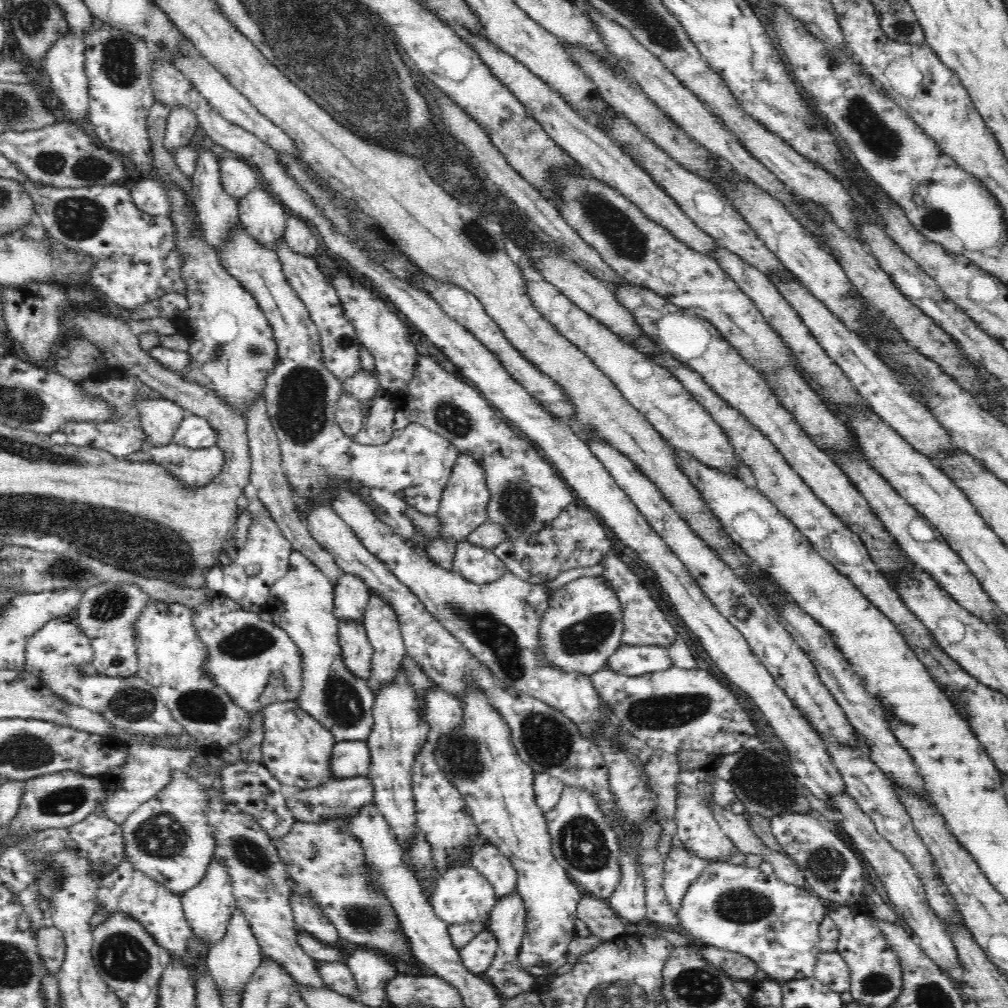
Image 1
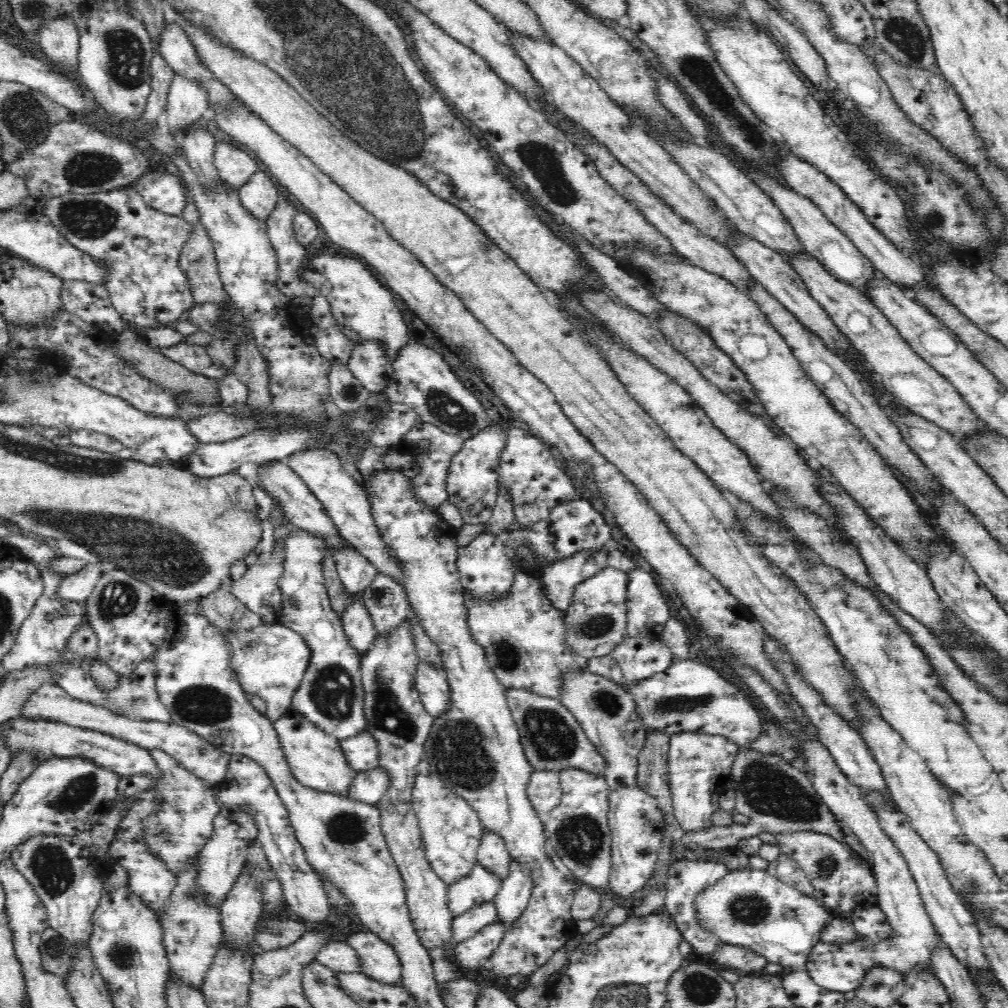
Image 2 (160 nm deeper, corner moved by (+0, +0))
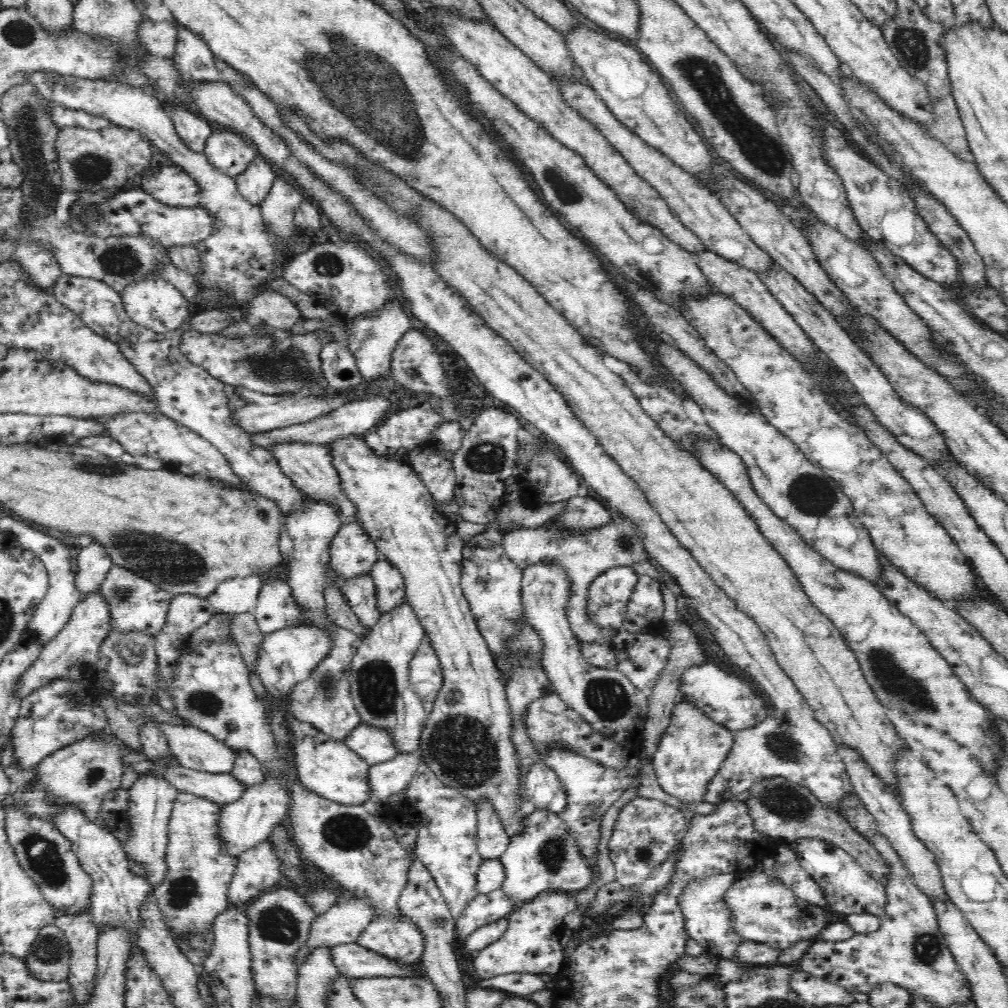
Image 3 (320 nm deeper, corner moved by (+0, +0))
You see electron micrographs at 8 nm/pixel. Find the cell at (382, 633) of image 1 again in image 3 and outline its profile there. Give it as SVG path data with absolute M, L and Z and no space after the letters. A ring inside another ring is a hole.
M384 556L372 564L370 573L376 583L377 605L380 612L396 608L405 599L405 580L402 573Z

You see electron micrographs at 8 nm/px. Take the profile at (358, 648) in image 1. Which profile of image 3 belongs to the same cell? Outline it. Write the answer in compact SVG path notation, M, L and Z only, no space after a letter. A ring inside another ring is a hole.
M370 572L348 578L339 589L364 626L373 627L378 622L382 612L377 605L376 583Z

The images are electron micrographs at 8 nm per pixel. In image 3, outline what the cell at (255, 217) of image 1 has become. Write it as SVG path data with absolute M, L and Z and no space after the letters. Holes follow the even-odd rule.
M259 153L252 158L252 162L246 166L242 174L234 177L240 194L252 204L260 204L266 198L276 174L272 170L271 163Z

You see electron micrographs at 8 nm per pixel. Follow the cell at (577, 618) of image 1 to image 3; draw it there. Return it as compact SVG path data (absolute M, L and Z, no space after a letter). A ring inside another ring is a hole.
M616 566L598 576L588 591L590 620L601 628L619 630L638 577L637 572L628 566Z

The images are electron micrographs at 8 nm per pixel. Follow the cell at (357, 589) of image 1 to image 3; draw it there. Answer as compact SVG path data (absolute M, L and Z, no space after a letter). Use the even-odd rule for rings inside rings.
M360 522L342 523L332 539L330 553L331 567L346 580L362 572L371 572L380 554Z

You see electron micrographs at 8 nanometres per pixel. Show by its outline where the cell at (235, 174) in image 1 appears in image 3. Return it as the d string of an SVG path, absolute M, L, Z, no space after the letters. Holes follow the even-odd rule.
M226 128L211 132L203 152L216 170L231 177L242 174L258 153L254 145L248 144L241 134L232 133Z

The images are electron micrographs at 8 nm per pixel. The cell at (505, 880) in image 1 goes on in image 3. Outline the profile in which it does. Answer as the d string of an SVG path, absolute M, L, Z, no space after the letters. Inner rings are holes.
M490 799L476 802L477 810L477 849L486 858L500 858L510 842L510 837L496 813Z

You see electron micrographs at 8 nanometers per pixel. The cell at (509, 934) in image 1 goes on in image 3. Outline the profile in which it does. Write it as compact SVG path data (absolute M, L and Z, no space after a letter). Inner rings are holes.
M535 808L523 821L523 830L510 837L504 854L499 858L504 865L506 878L502 891L520 906L542 892L556 891L558 894L578 894L592 886L598 871L590 866L583 856L576 837L570 835L566 821L550 810Z

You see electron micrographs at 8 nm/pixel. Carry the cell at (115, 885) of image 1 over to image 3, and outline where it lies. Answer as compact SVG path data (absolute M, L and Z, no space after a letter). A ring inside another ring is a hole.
M171 752L160 759L152 759L151 762L155 766L154 771L147 771L139 776L135 784L129 788L130 790L130 807L128 815L130 815L130 824L132 826L132 834L130 838L123 844L124 852L136 862L140 862L149 872L147 881L156 888L160 886L162 880L166 878L168 865L166 864L166 848L168 844L168 828L171 818L173 803L176 801L178 790L168 783L162 777L162 770L174 768L178 766L176 756Z

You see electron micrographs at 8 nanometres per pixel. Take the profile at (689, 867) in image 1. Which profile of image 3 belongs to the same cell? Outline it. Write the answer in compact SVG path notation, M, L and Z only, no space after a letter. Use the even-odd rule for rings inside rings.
M717 874L701 881L690 881L682 901L681 909L689 937L700 942L705 948L705 953L719 959L735 959L740 943L744 941L744 938L733 929L732 911L726 905L726 894L733 888L736 878L735 874Z

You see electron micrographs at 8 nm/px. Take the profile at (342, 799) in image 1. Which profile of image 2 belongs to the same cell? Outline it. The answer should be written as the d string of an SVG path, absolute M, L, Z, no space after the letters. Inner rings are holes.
M378 766L376 769L358 773L346 796L368 805L377 805L388 794L390 786L392 786L390 773Z

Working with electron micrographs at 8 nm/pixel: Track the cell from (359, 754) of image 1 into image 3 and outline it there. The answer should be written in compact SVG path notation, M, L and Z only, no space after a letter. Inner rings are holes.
M360 722L344 741L369 766L393 760L400 754L389 728L380 728L365 722Z

